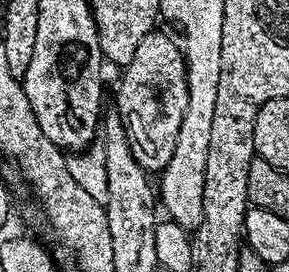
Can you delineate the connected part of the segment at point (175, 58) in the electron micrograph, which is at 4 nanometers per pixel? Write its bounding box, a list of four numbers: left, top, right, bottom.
[114,32,188,172]

